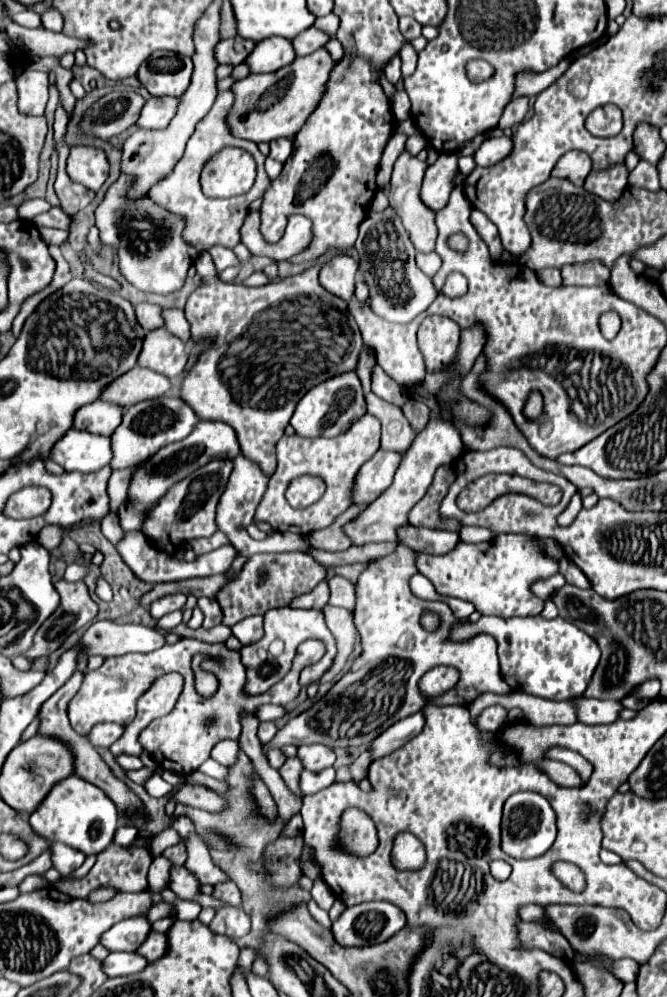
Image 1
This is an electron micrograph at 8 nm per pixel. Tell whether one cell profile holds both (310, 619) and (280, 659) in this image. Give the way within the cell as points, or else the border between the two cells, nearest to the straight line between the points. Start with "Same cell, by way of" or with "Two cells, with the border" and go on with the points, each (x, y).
Same cell, by way of (281, 659)

